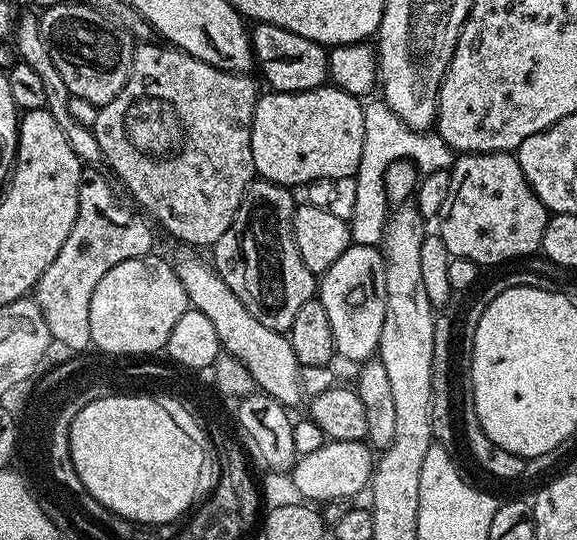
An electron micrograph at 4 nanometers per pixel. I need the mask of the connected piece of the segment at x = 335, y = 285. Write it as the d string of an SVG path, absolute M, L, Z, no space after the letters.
M352 243L346 253L330 269L319 276L318 298L330 317L332 336L339 358L353 359L356 365L379 352L380 339L376 327L384 324L386 313L386 269L379 246Z

